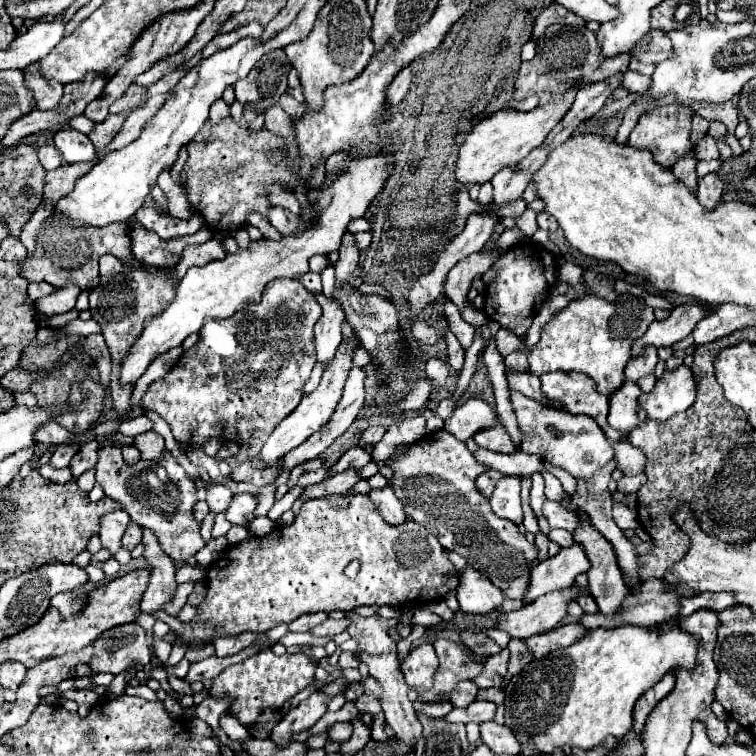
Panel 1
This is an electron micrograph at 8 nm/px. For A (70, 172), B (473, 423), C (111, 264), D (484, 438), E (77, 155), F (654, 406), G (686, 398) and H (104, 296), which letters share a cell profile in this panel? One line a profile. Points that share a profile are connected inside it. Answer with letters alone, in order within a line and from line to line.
A
B
C H
D
E
F G

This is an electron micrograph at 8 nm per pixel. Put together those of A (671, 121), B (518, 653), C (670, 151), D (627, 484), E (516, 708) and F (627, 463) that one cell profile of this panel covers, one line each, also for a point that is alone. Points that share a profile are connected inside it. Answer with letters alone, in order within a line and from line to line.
A C
B
D
E
F

